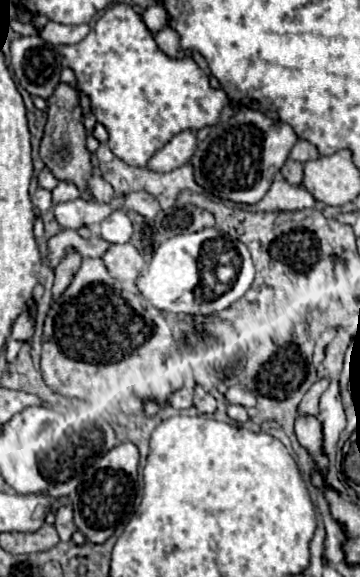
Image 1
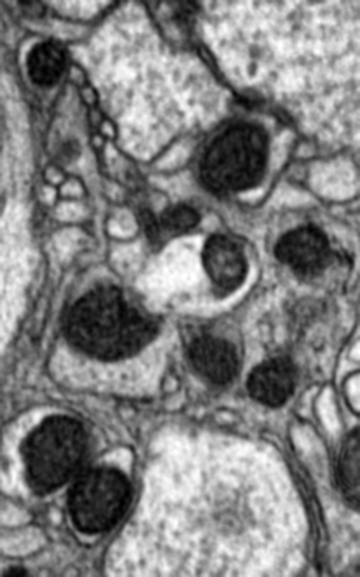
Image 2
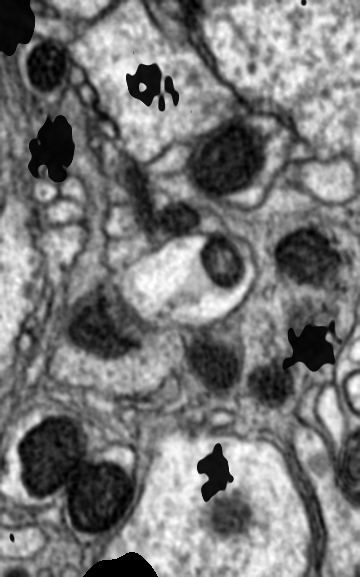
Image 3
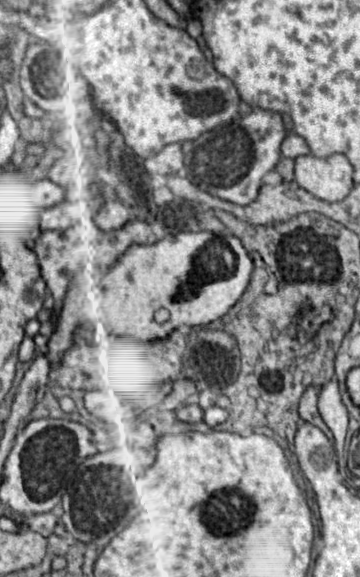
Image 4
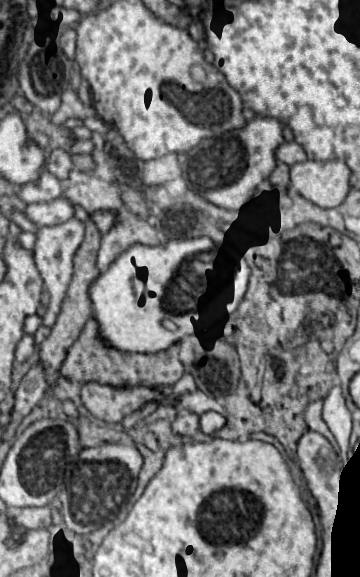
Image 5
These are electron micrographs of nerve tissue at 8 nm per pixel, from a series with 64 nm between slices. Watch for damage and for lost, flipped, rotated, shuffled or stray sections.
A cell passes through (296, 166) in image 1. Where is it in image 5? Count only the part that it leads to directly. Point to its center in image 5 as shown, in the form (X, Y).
(280, 178)

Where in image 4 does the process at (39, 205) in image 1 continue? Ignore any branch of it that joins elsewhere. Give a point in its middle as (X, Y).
(43, 194)

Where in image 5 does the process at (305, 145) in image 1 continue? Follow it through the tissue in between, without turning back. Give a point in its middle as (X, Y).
(289, 154)

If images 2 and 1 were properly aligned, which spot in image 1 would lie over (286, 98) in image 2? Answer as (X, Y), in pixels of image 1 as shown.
(279, 101)

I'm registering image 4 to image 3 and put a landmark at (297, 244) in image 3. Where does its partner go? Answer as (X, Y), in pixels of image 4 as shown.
(296, 239)

